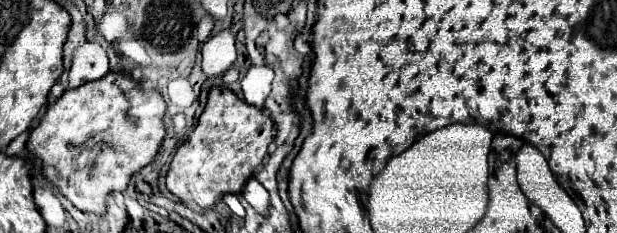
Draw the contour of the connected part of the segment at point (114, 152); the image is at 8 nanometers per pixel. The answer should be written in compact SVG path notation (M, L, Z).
M110 72L102 80L66 90L42 116L40 124L30 132L26 148L32 156L42 160L44 178L54 184L78 210L104 214L106 196L114 190L126 190L130 178L150 164L158 154L166 134L162 124L164 112L166 104L158 90L142 90L142 86L136 84L128 74Z

